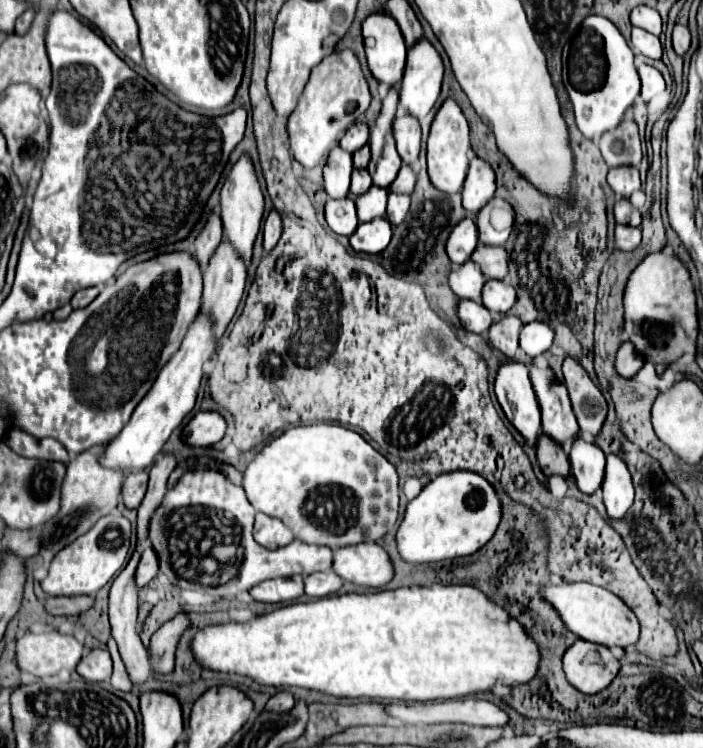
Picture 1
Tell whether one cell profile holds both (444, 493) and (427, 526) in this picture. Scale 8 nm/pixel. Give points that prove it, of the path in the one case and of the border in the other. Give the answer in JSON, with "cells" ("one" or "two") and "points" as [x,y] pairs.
{"cells":"one","points":[[432,519]]}

